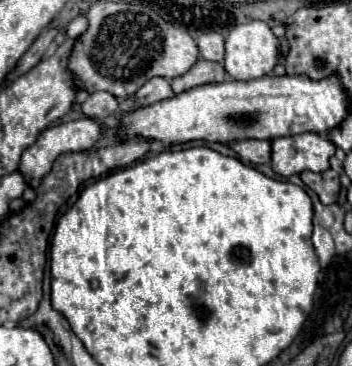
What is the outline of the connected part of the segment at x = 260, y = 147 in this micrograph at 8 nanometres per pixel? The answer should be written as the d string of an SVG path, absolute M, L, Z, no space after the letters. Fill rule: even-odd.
M238 140L232 142L230 148L250 164L266 164L270 162L270 142L268 140Z

